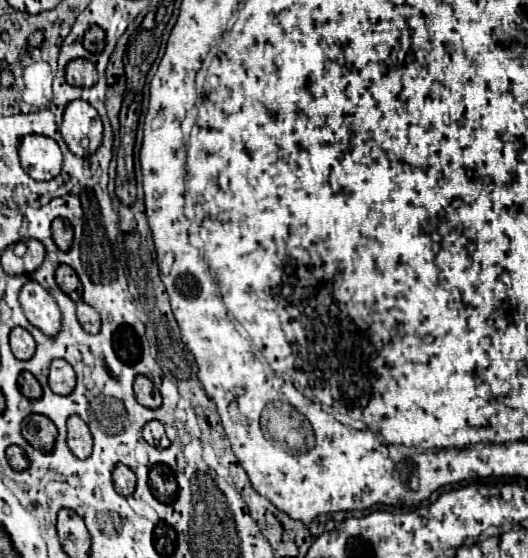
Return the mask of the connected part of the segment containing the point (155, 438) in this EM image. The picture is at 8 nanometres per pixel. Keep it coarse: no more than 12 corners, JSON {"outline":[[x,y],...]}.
{"outline":[[147,422],[143,438],[161,450],[171,446],[161,422]]}

